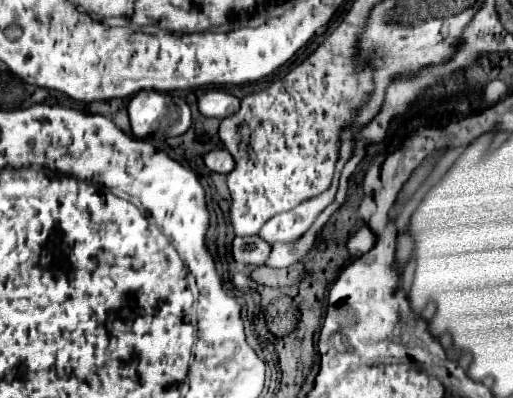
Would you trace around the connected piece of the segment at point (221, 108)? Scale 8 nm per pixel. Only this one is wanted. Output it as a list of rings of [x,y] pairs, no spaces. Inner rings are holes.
[[[207,90],[199,98],[199,110],[203,116],[227,118],[239,110],[239,98],[223,90]]]

